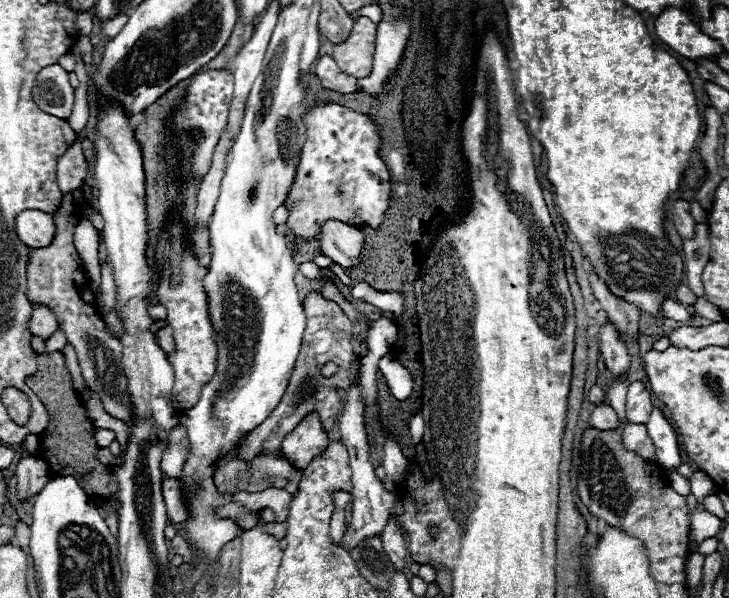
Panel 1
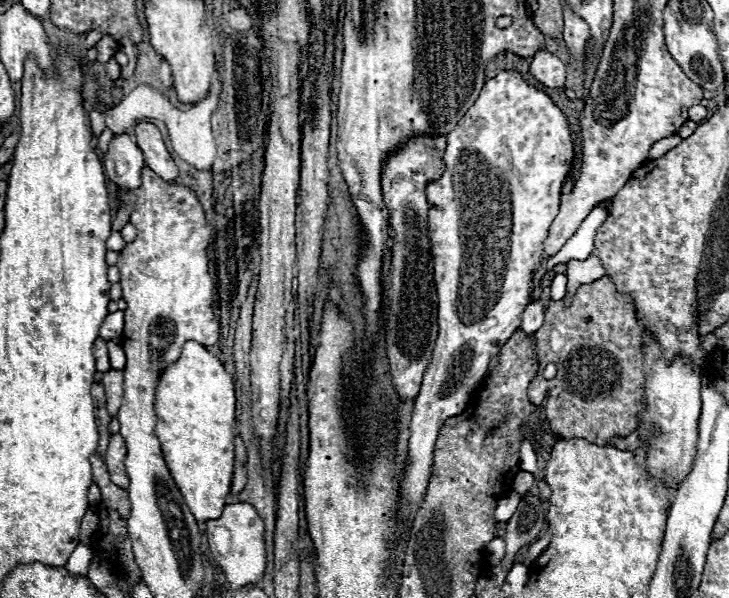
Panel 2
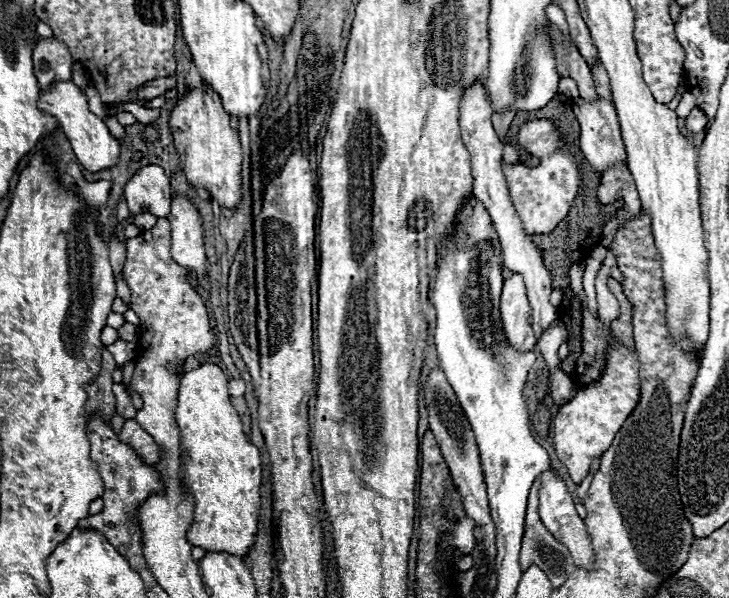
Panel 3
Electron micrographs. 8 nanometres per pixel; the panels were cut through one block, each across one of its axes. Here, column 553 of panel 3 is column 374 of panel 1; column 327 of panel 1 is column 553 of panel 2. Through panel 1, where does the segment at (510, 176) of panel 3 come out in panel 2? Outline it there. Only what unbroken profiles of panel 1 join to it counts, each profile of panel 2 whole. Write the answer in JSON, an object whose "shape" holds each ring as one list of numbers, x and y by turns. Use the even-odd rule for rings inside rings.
{"shape":[[502,70,488,80,474,102,452,132,444,152,446,170,442,178,428,184,428,228,432,234,434,254,434,284,438,290,438,326,440,334,422,380,420,394,414,402,408,440,408,466,402,480,400,512,406,516,406,526,418,512,428,486,432,450,436,436,446,418,460,414,476,386,488,372,490,360,498,356,504,342,520,328,522,312,530,302,532,270,542,258,548,226,558,214,562,184,570,172,574,144,570,128,558,106,538,88,530,86,520,72]]}

